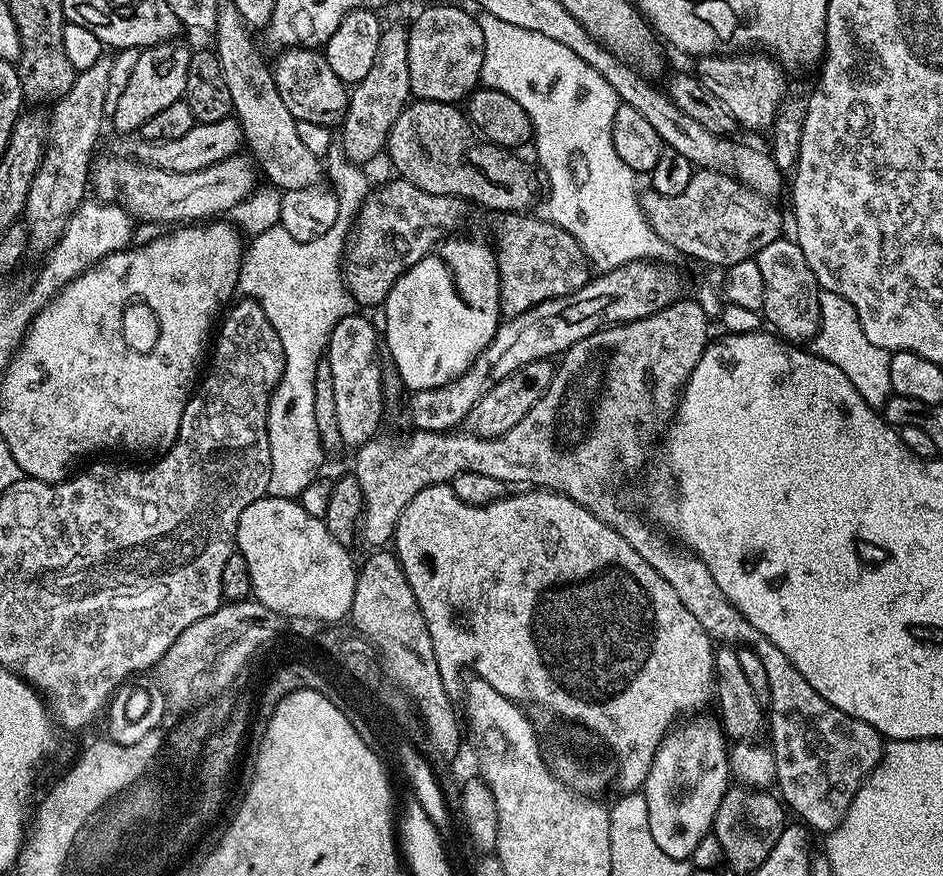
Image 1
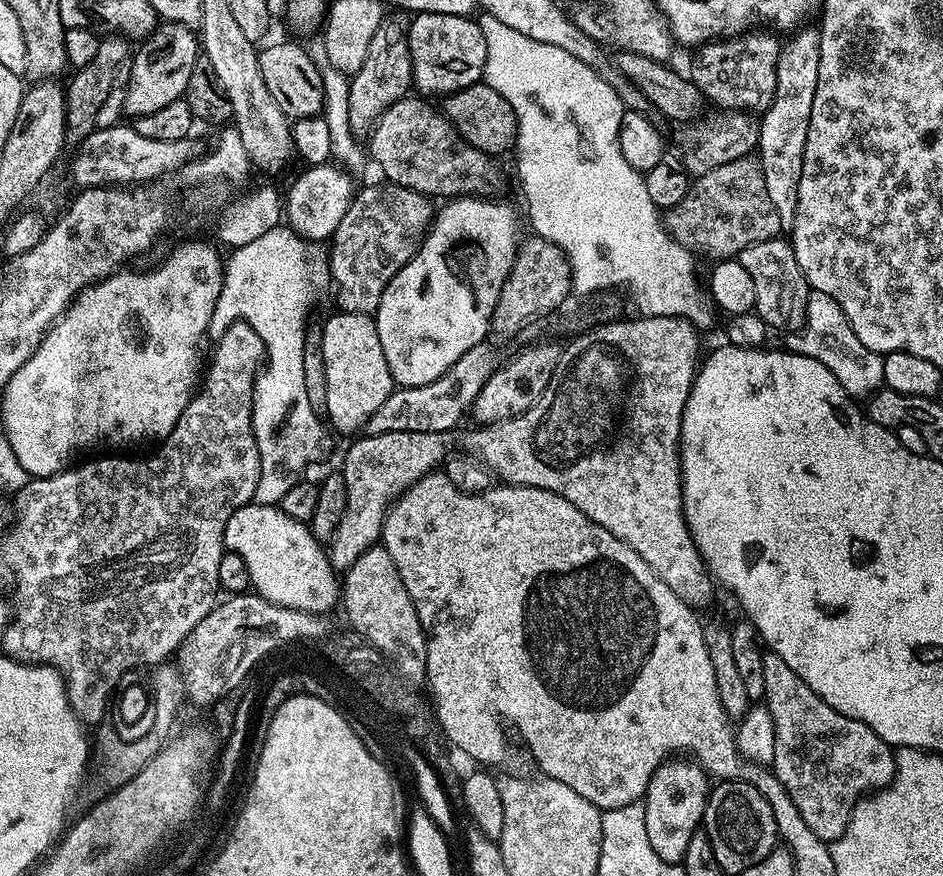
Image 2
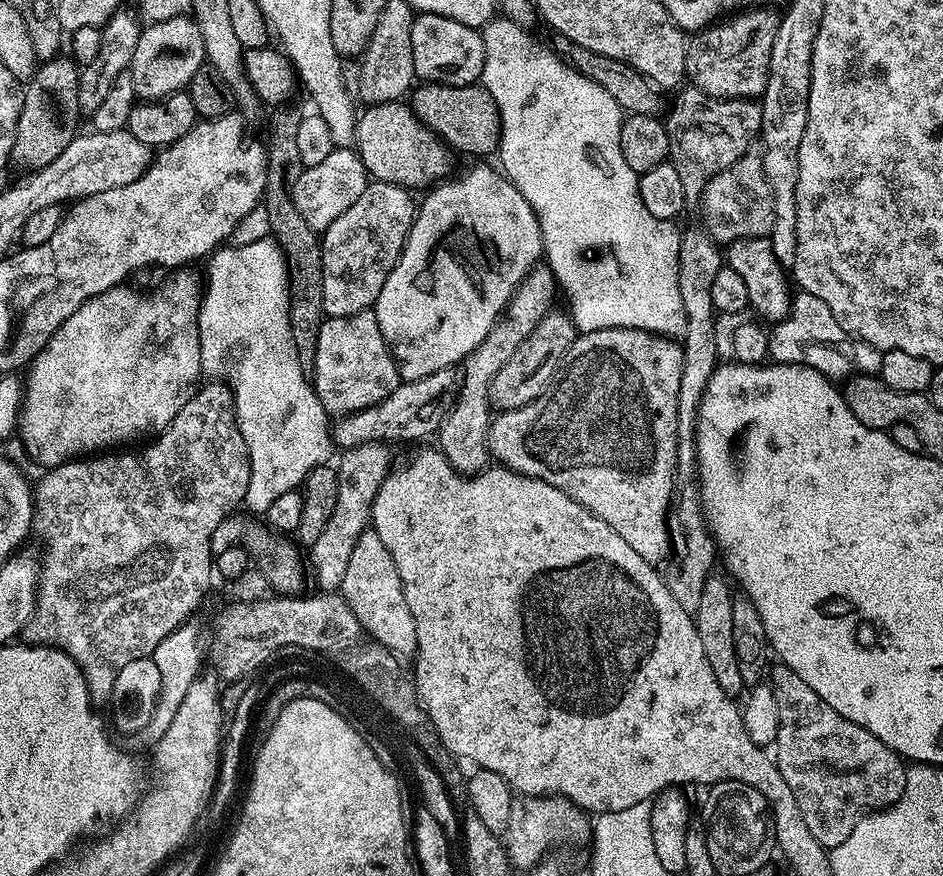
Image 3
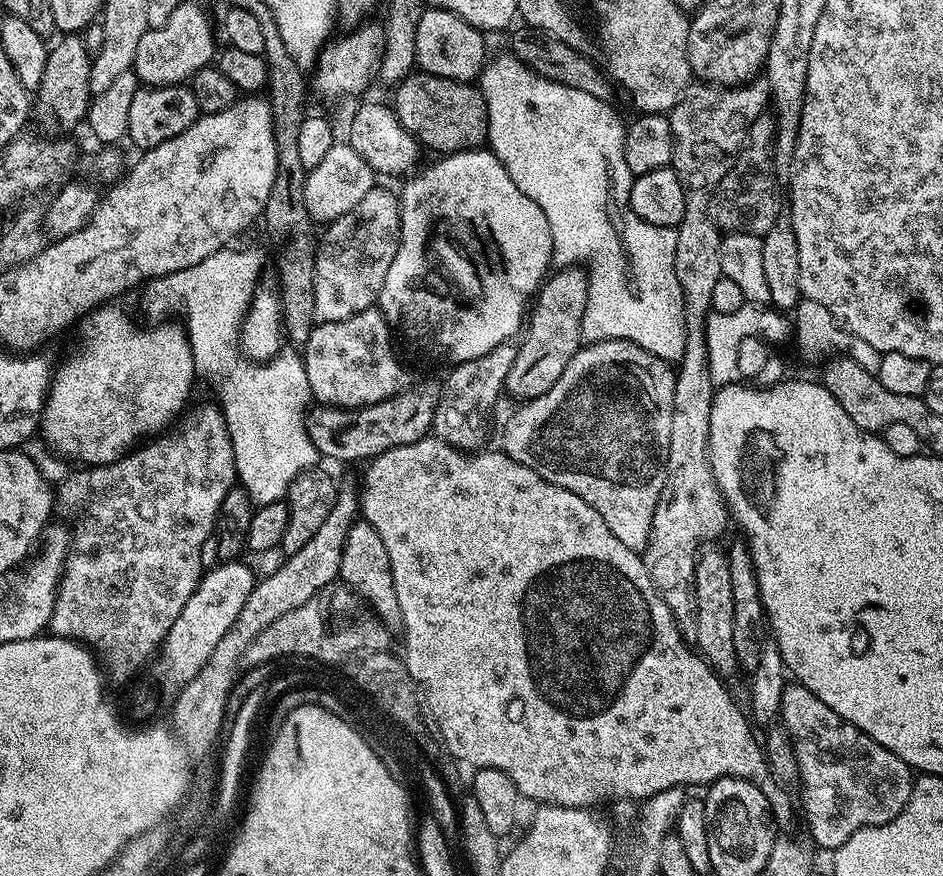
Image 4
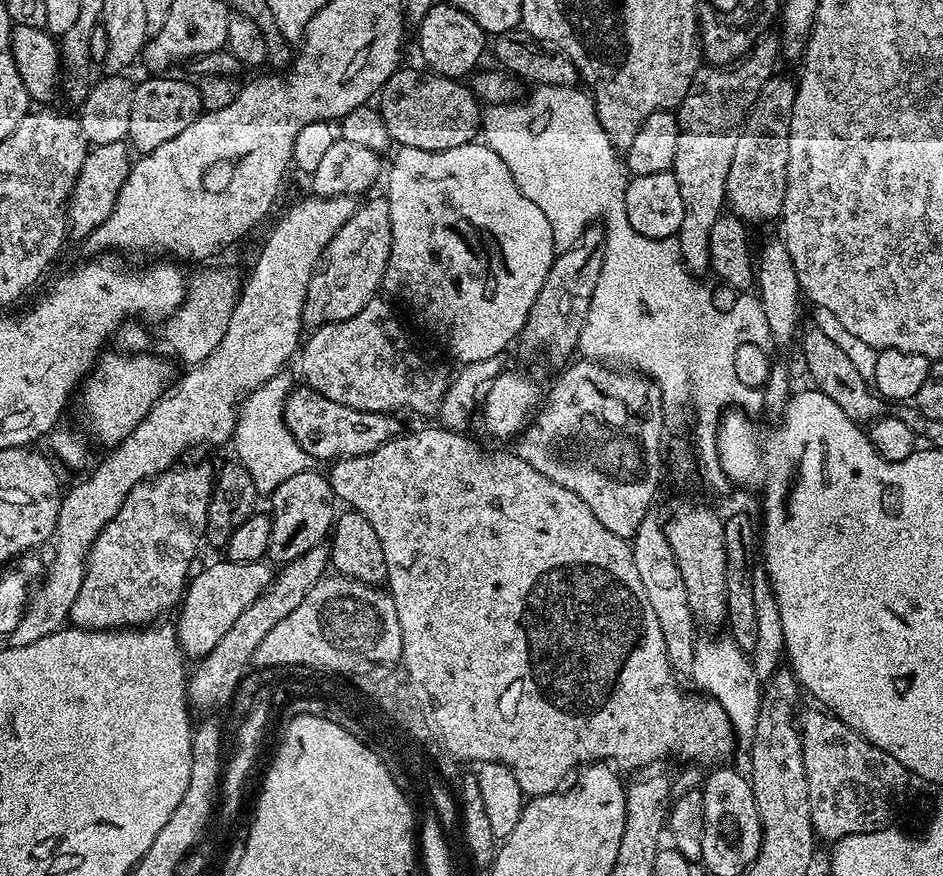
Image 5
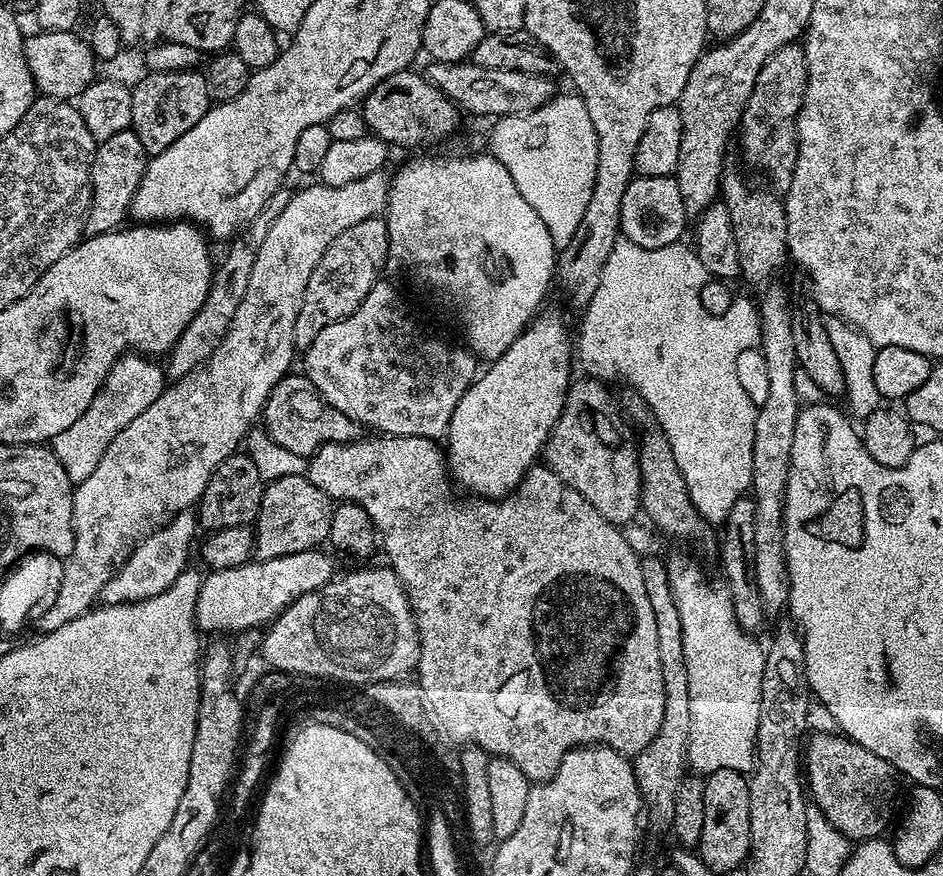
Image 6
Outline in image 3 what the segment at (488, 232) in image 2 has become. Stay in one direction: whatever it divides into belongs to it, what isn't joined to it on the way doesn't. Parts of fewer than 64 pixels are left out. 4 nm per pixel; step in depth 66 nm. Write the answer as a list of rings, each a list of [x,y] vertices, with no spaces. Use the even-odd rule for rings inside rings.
[[[484,162],[473,164],[476,165],[473,168],[466,169],[461,176],[453,175],[451,178],[445,178],[435,186],[427,189],[426,195],[428,197],[422,202],[419,201],[415,215],[412,218],[412,225],[408,230],[404,249],[400,252],[394,270],[390,270],[390,274],[386,278],[386,282],[382,286],[374,305],[374,311],[378,318],[378,330],[382,330],[382,338],[392,352],[392,359],[396,361],[396,369],[400,371],[401,381],[426,378],[434,375],[435,372],[448,370],[451,364],[457,363],[456,365],[459,365],[467,360],[468,355],[482,342],[482,338],[486,338],[486,334],[490,334],[490,330],[500,319],[504,309],[508,307],[508,301],[516,293],[516,288],[524,281],[524,277],[533,268],[537,267],[544,250],[542,230],[538,226],[538,218],[534,214],[530,202],[526,202],[526,198],[522,198],[522,194],[508,181],[507,176],[501,174],[495,167],[493,167],[494,169],[487,168],[484,165],[487,163]]]

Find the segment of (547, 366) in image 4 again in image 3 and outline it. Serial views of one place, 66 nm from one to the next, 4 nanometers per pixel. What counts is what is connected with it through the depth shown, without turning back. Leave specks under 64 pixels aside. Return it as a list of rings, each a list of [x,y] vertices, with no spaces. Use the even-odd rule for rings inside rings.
[[[550,310],[544,315],[542,320],[534,326],[531,334],[518,346],[518,350],[514,350],[510,362],[506,362],[506,366],[502,366],[502,370],[494,374],[488,391],[493,409],[509,412],[526,406],[534,402],[534,398],[541,396],[552,385],[552,379],[560,369],[560,361],[563,360],[566,350],[570,350],[570,346],[578,335],[576,327],[572,324],[571,315],[567,311],[556,311]]]

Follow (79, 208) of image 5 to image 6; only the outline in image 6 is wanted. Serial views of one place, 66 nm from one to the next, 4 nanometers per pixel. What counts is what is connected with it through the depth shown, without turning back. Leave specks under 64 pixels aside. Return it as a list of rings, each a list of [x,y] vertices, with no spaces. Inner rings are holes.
[[[131,130],[114,134],[114,138],[106,138],[95,145],[88,169],[88,177],[92,183],[92,201],[88,207],[88,215],[84,217],[84,230],[88,236],[115,232],[129,219],[132,199],[142,182],[142,174],[148,169],[149,159],[142,142],[138,142],[138,134]]]

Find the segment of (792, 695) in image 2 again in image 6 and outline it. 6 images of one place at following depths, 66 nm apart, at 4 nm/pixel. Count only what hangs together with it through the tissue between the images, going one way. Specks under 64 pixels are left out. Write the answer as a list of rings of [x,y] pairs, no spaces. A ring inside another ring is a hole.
[[[817,731],[812,741],[806,744],[806,788],[810,800],[820,813],[838,830],[847,836],[849,841],[875,840],[885,835],[884,831],[893,823],[892,811],[896,808],[896,768],[886,758],[878,758],[878,754],[870,754],[866,746],[858,746],[858,742],[848,739],[835,731]]]

